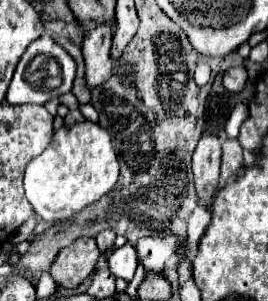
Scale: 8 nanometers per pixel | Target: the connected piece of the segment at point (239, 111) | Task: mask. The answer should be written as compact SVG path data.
M242 103L236 105L236 107L232 109L232 117L234 117L234 121L230 121L230 127L232 127L232 129L228 129L228 137L230 137L230 139L236 139L240 127L242 127L242 123L244 123L244 119L248 117L248 107L242 105Z

